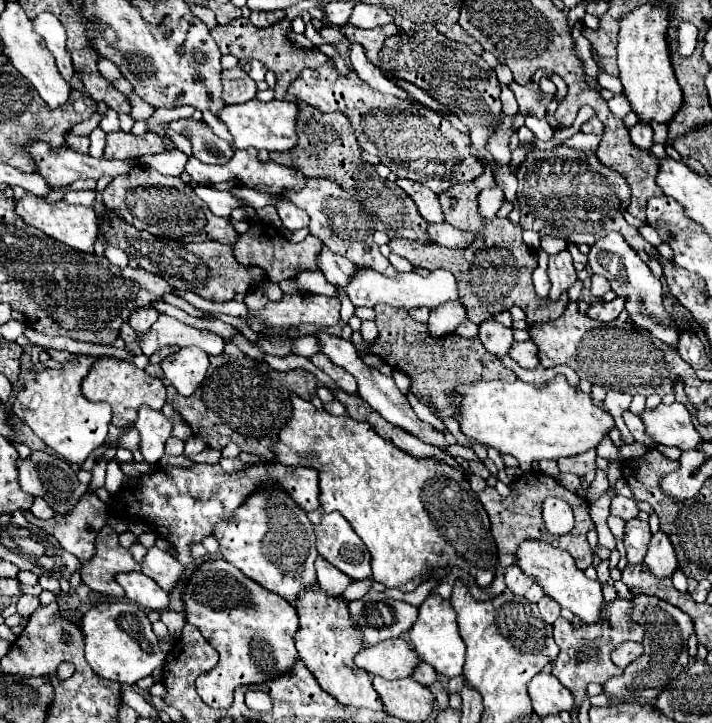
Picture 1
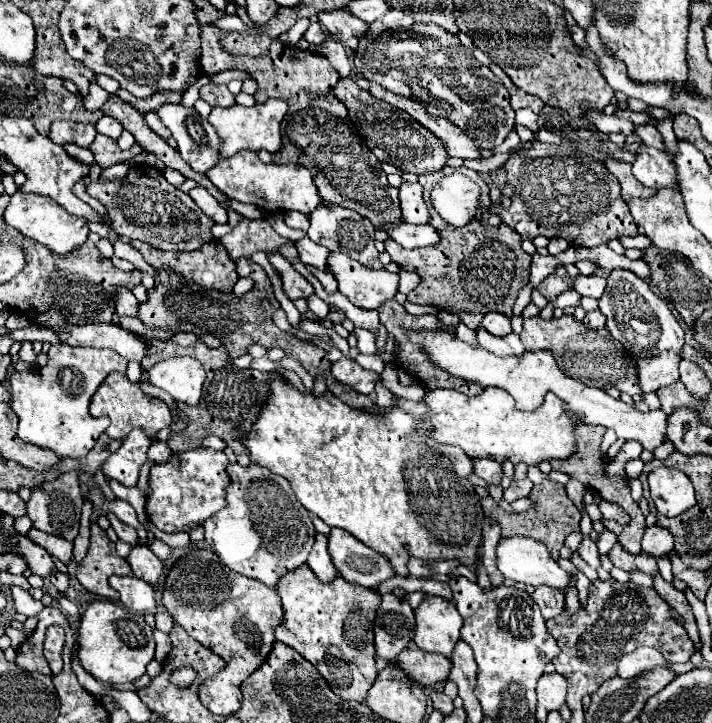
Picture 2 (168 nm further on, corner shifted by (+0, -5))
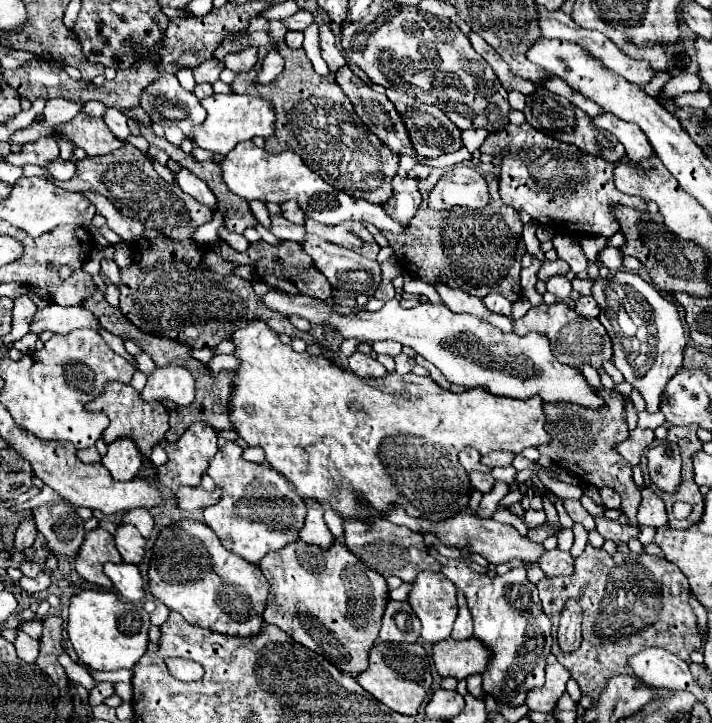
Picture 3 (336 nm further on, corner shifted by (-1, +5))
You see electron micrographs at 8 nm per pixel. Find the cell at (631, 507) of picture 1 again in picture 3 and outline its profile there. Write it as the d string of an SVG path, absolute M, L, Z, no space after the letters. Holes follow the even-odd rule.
M602 488L600 490L600 496L602 496L602 502L606 508L612 508L612 510L620 510L620 494L612 488Z

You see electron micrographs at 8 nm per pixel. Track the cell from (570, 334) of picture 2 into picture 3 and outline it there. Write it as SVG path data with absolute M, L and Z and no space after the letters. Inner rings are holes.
M556 302L552 306L540 304L536 308L530 308L522 318L514 320L514 332L518 336L538 332L550 338L552 352L556 354L556 360L574 368L582 368L582 364L590 364L596 370L604 370L602 364L606 360L612 360L612 340L606 334L606 328L598 322L598 318L580 318L576 310L570 304Z

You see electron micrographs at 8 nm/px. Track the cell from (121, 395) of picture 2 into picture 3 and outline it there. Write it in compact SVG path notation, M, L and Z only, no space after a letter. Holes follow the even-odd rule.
M108 382L108 386L104 386L104 394L88 402L86 408L90 412L98 410L98 412L108 414L110 426L102 432L102 440L106 444L112 444L116 438L126 436L126 438L132 438L136 446L140 448L140 452L146 456L150 456L152 446L158 444L164 438L164 432L168 430L168 410L160 402L144 402L140 398L140 392L124 382Z

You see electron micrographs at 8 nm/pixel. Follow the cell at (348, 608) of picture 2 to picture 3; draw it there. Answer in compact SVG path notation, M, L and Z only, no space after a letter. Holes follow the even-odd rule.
M302 540L264 556L258 566L270 582L270 598L262 614L264 622L276 624L298 644L322 654L328 662L336 664L336 668L350 676L368 670L368 650L378 638L382 614L388 602L388 586L378 572L366 568L344 544L334 542L328 550L322 550L318 546L308 546Z

